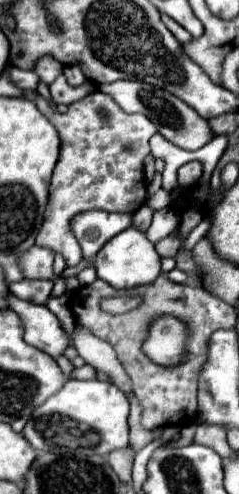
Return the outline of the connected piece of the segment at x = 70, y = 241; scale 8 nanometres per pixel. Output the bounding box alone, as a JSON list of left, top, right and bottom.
[27,91,157,265]

